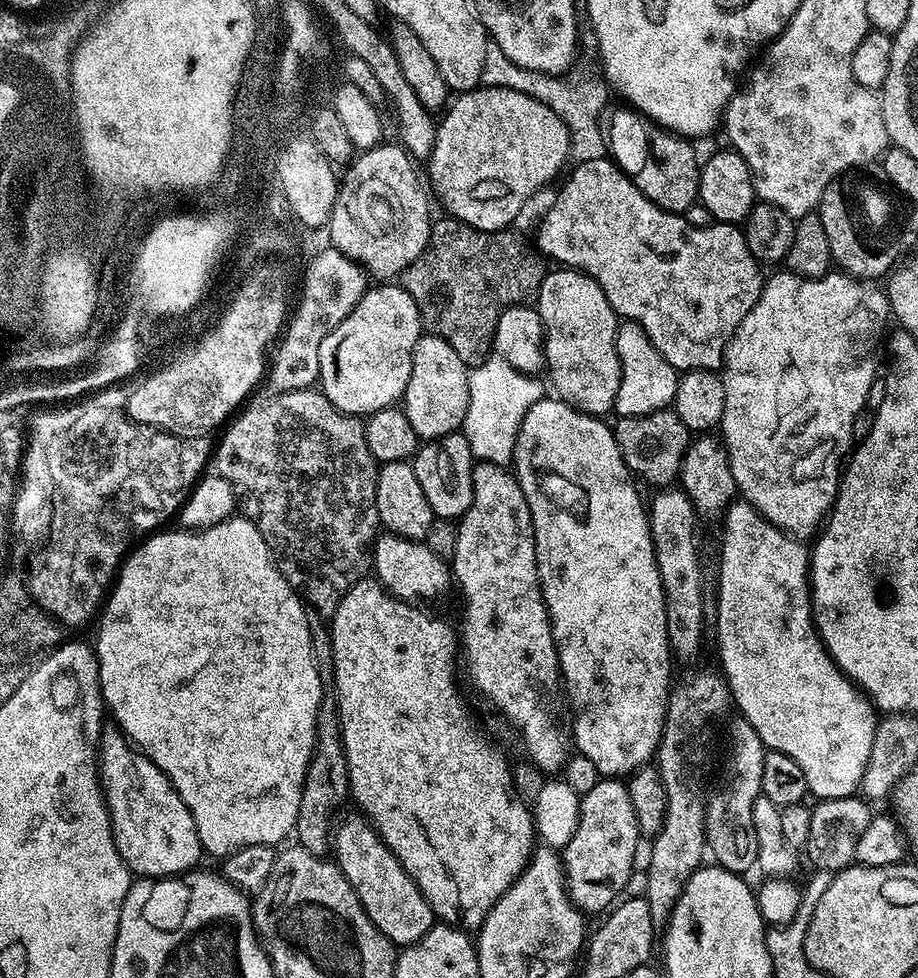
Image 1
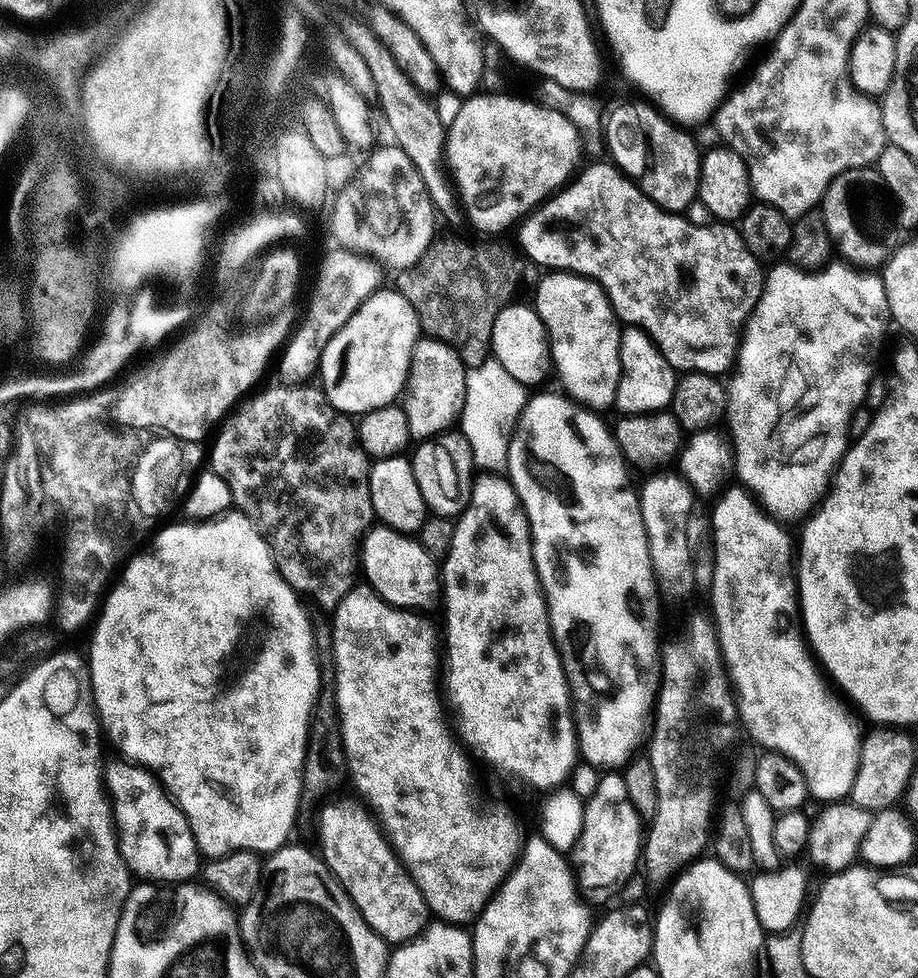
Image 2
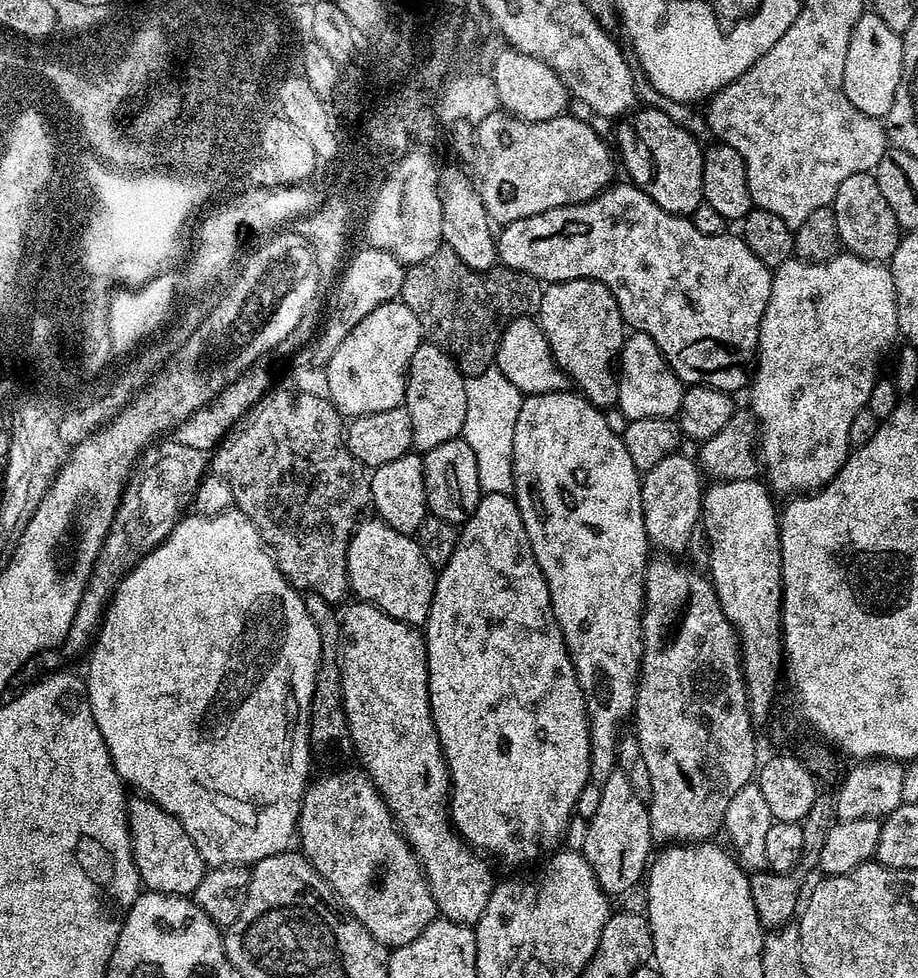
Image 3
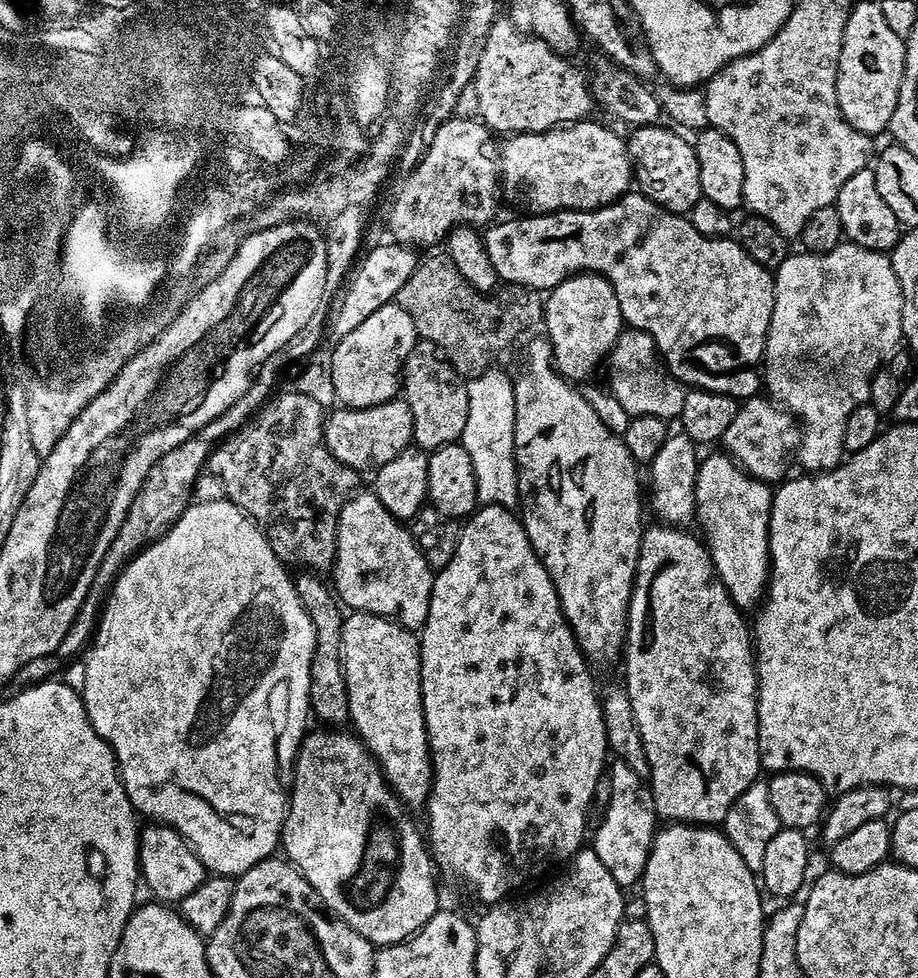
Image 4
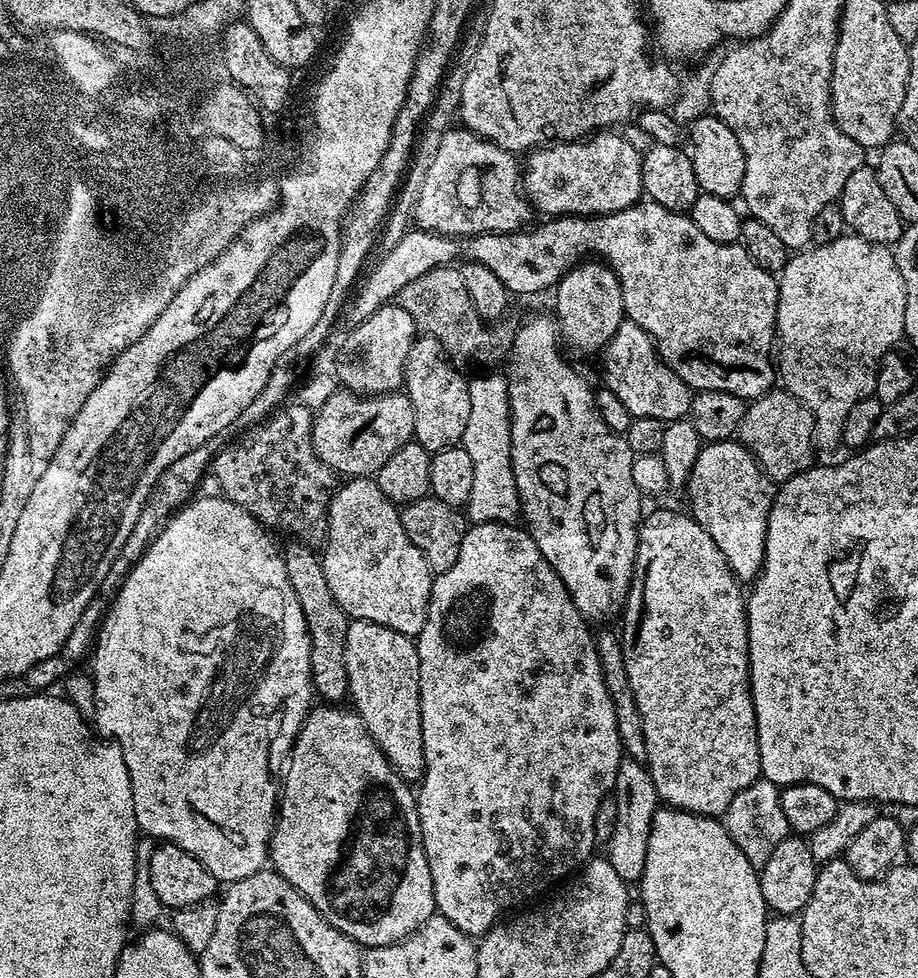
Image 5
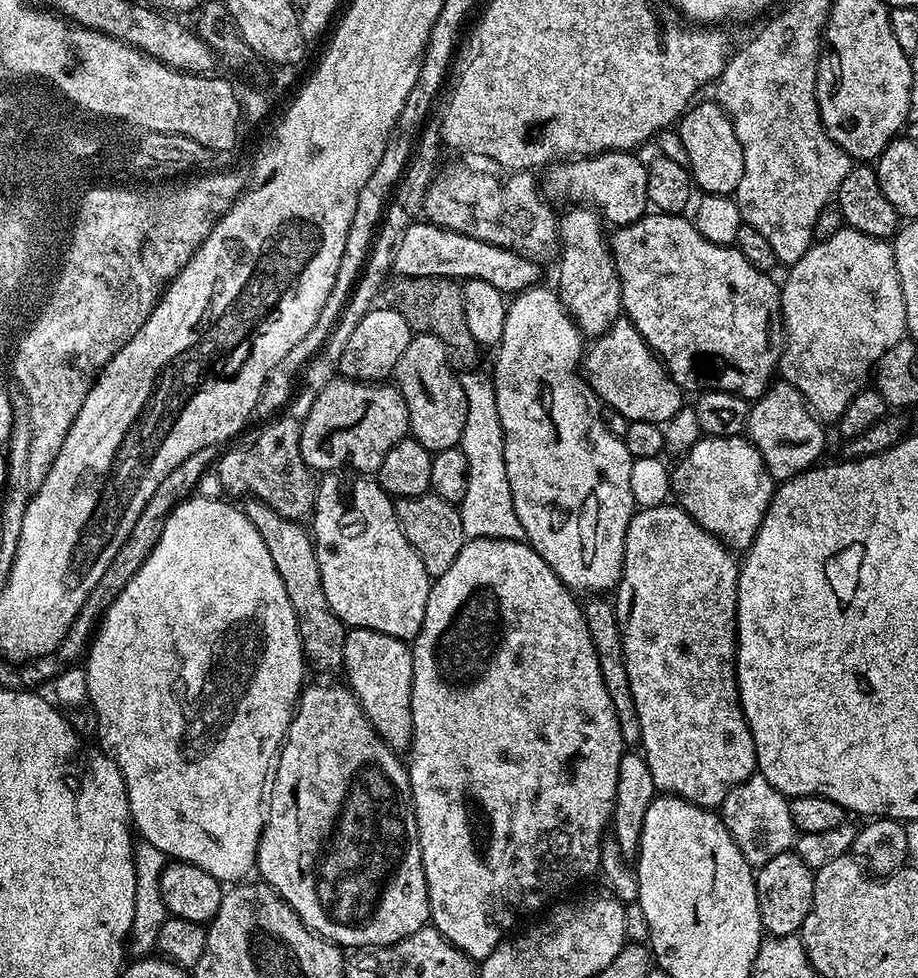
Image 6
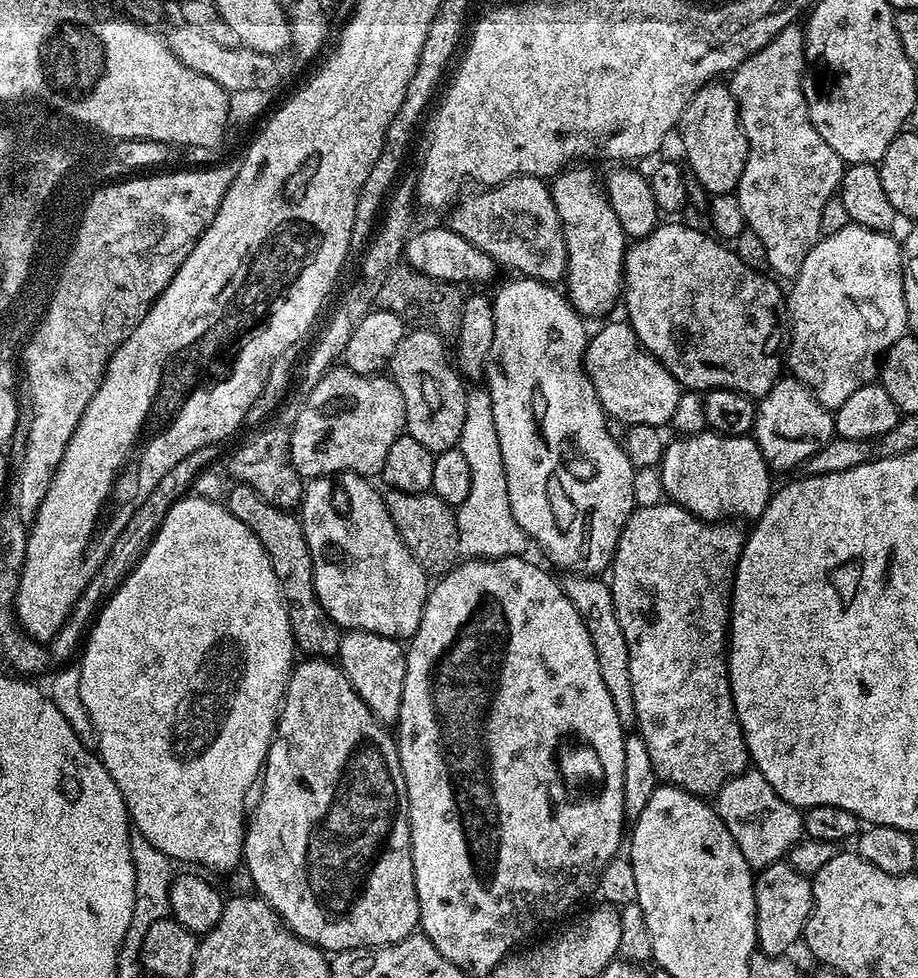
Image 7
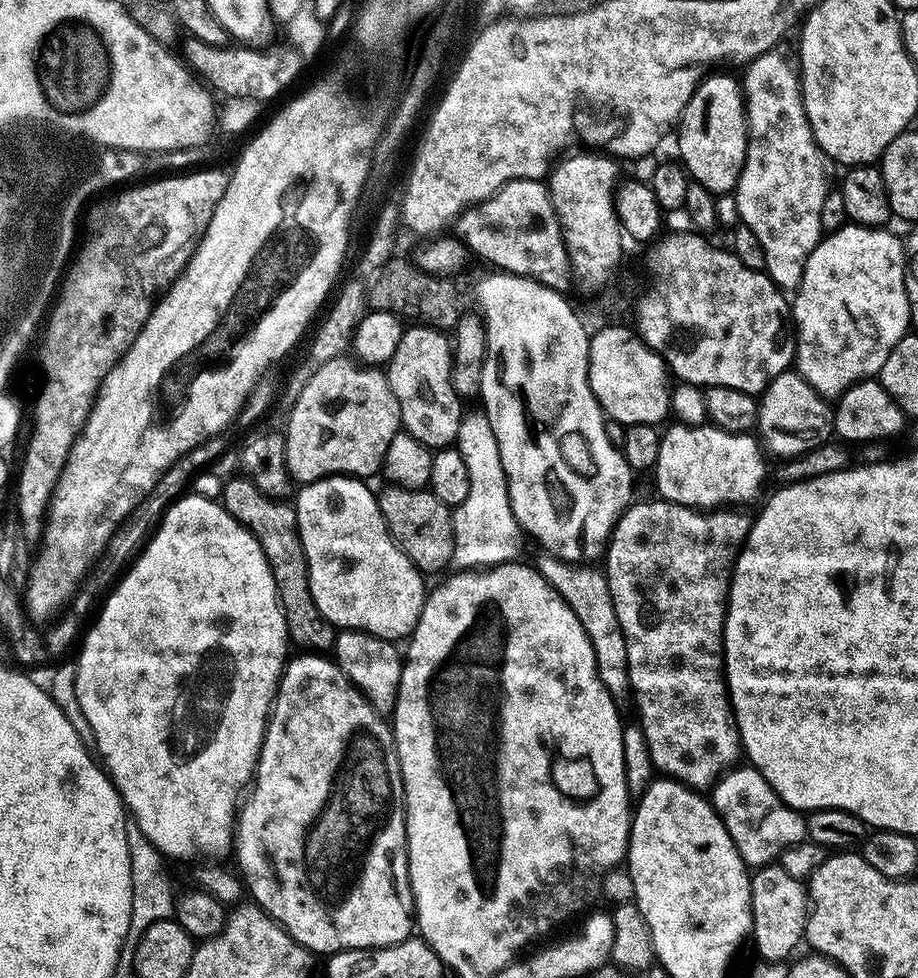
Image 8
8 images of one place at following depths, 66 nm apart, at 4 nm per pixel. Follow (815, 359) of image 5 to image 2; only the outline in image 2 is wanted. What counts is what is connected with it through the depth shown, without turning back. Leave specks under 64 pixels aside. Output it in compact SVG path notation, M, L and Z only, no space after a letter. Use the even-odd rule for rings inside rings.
M776 262L767 269L764 278L764 293L760 296L760 302L756 307L755 311L752 312L752 317L748 320L747 324L744 325L744 331L742 333L742 341L740 343L740 351L736 354L736 363L734 365L734 375L732 381L727 381L726 387L728 390L728 410L726 413L726 425L732 431L731 444L734 451L734 472L738 477L740 475L739 483L743 487L747 488L757 500L760 501L765 512L769 516L781 521L789 522L788 520L797 520L797 522L803 521L805 517L809 515L823 501L830 485L834 480L834 473L840 466L840 459L844 457L845 452L848 451L850 447L850 439L848 440L848 431L852 428L852 415L860 408L860 403L865 403L868 400L868 388L871 386L874 377L877 375L876 372L876 359L880 356L880 347L884 344L884 335L887 334L888 328L890 329L890 317L888 314L888 303L886 302L886 290L884 289L883 279L875 271L872 270L861 270L852 267L850 264L843 262L832 262L827 266L816 270L805 270L802 268L796 268L793 264L787 262Z

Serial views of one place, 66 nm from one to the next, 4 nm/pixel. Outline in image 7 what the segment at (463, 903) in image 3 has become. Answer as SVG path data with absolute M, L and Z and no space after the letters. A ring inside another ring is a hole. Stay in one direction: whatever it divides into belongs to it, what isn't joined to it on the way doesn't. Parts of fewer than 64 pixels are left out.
M348 630L340 637L339 667L343 668L362 702L366 702L368 709L385 726L395 725L400 718L402 686L406 678L405 655L405 645L391 636Z

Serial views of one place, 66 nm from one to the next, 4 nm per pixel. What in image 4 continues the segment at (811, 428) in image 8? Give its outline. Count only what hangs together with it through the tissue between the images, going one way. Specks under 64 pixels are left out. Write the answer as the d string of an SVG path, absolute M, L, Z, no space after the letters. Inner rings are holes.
M764 394L747 397L737 407L734 419L722 441L723 451L731 456L745 472L755 480L780 482L788 468L787 456L791 457L800 447L801 425L787 408Z

